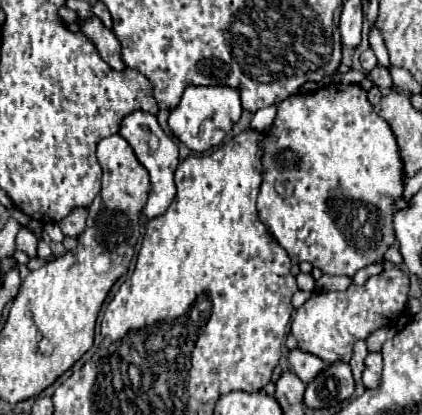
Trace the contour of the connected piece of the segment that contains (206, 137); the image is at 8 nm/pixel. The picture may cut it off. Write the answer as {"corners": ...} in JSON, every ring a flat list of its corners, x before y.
{"corners":[[186,87,182,101,176,109,170,111,168,127,188,149,202,153,224,141,224,137,232,131,232,125,240,119,242,107,238,91,232,87]]}

